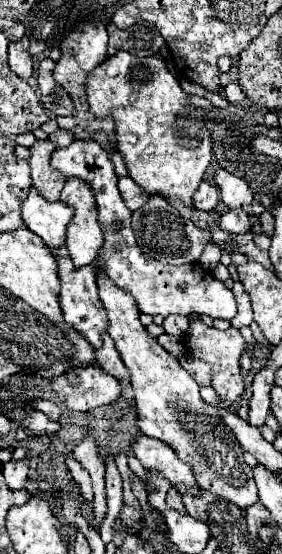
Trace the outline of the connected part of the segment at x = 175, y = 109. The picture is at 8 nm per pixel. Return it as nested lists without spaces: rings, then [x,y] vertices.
[[[129,51],[115,53],[105,63],[101,63],[93,75],[87,79],[87,99],[89,109],[97,119],[113,117],[117,133],[117,149],[125,159],[129,177],[141,185],[149,195],[177,197],[189,209],[193,209],[193,195],[213,159],[211,133],[205,125],[205,111],[189,105],[185,91],[179,81],[167,69],[167,61],[161,55],[135,57]]]

